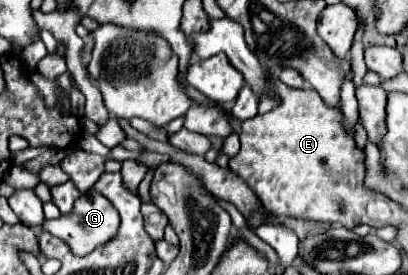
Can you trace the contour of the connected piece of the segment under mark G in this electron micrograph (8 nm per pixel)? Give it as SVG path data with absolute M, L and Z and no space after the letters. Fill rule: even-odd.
M89 192L75 202L75 208L71 214L59 216L57 220L45 220L41 230L61 238L75 256L85 256L85 254L93 252L95 246L101 246L101 244L109 242L111 238L115 238L115 234L117 234L117 210L101 194Z

